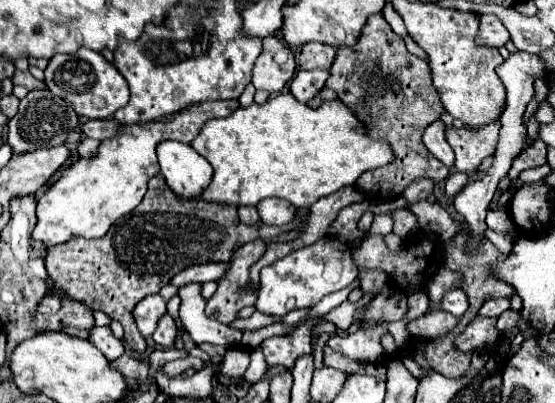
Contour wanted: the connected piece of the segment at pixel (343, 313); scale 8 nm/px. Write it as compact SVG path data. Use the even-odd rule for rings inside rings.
M364 294L357 303L352 304L346 300L341 305L324 315L320 320L314 321L311 325L314 326L318 322L327 321L335 324L337 328L347 330L353 322L353 315L356 310L367 303L370 303L373 298L374 294Z

